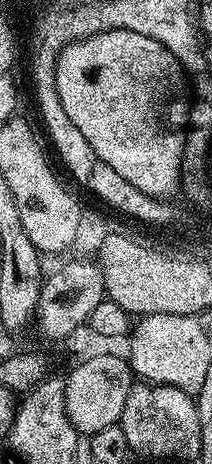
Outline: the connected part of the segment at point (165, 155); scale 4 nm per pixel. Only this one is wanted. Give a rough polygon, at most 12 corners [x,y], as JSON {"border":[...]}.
{"border":[[160,41],[54,66],[65,122],[137,191],[179,190],[192,103]]}

